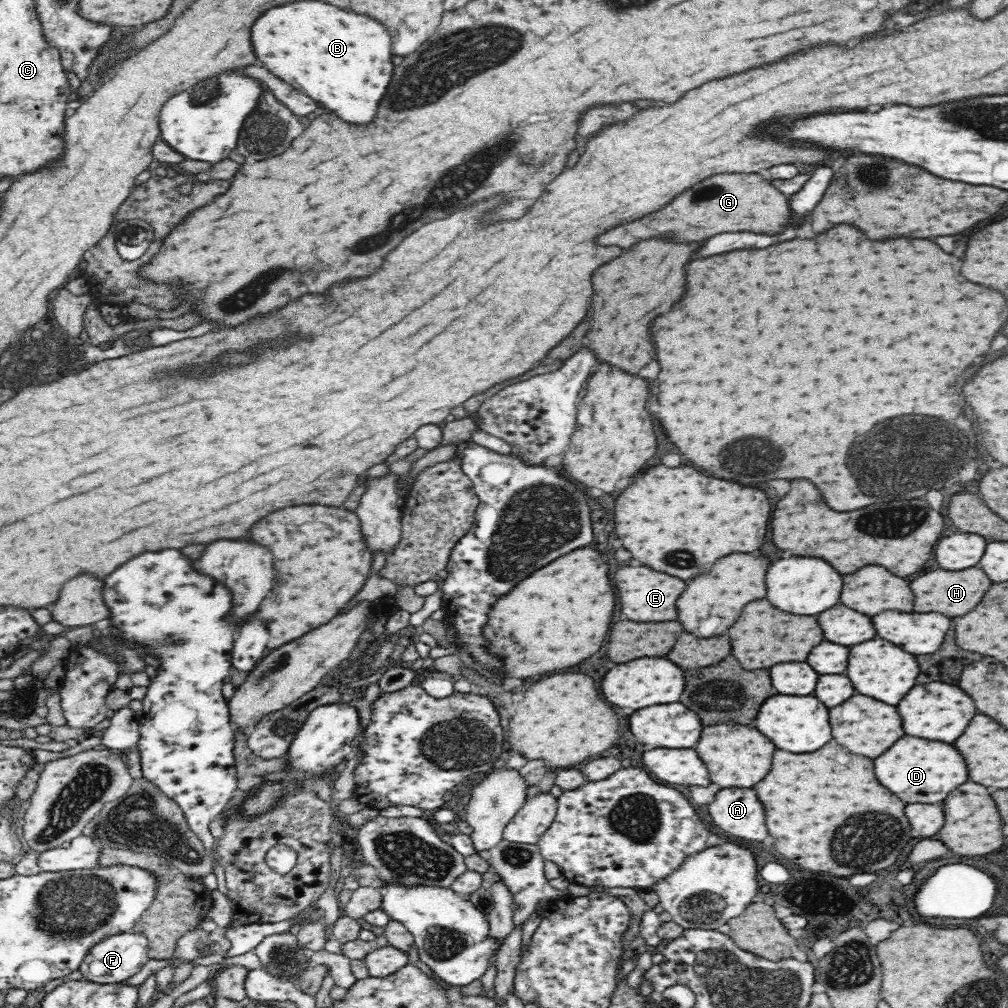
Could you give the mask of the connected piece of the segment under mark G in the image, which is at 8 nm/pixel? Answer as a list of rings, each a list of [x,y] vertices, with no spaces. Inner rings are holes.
[[[714,174],[698,186],[692,186],[684,194],[678,194],[674,202],[662,210],[648,214],[640,220],[616,226],[606,234],[600,234],[596,242],[600,246],[620,246],[630,248],[640,240],[652,236],[668,236],[674,242],[694,242],[706,240],[722,232],[762,232],[778,234],[784,224],[790,222],[790,206],[782,192],[768,184],[760,174]],[[698,188],[698,198],[696,198]],[[698,222],[698,228],[696,228]]]

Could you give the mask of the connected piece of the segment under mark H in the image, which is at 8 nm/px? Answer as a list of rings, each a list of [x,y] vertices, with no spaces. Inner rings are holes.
[[[968,568],[968,570],[934,570],[928,572],[924,576],[918,576],[914,582],[910,582],[910,588],[914,590],[914,610],[930,610],[930,612],[940,612],[946,616],[964,616],[970,610],[974,610],[974,606],[978,606],[978,602],[984,598],[986,590],[990,588],[990,578],[986,578],[986,574],[980,568]]]

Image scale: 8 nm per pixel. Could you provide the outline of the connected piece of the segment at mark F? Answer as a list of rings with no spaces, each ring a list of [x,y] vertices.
[[[134,932],[115,934],[93,946],[84,957],[78,971],[84,979],[100,984],[127,981],[136,972],[140,972],[140,968],[150,960],[148,948],[148,939],[143,934]]]

